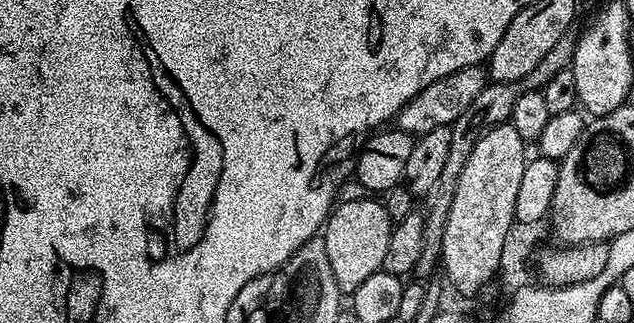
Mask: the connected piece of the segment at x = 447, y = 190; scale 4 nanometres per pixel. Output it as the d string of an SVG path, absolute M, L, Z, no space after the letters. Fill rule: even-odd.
M572 31L562 35L562 39L559 39L558 43L555 43L554 47L543 56L542 61L534 67L534 71L530 71L530 75L526 75L520 81L492 81L475 97L474 103L470 103L470 107L466 107L466 111L462 111L462 115L458 115L458 119L450 127L452 134L450 135L450 152L446 158L446 167L442 167L440 183L436 186L434 196L431 198L431 200L433 199L432 206L424 213L424 250L416 264L415 272L417 274L428 273L435 265L437 268L438 262L441 260L442 235L446 231L450 203L454 203L458 175L462 175L462 167L466 167L466 159L470 159L470 151L474 151L478 139L482 139L484 132L493 129L495 125L511 122L514 103L518 103L522 94L531 89L543 90L544 85L550 83L550 79L554 79L554 75L558 75L558 71L571 66L576 50L576 38L577 34Z

